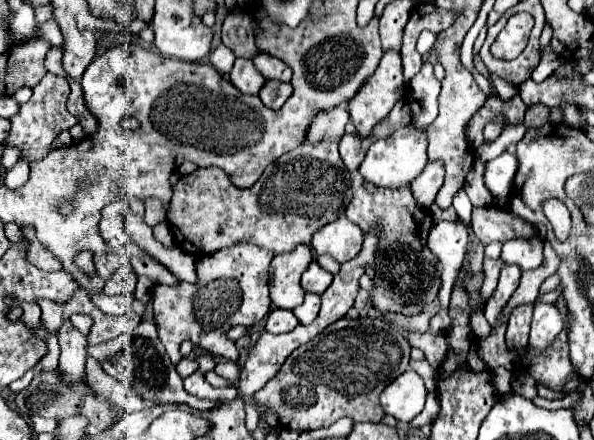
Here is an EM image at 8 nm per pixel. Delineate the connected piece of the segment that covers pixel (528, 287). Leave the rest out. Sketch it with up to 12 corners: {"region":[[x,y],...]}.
{"region":[[545,240],[545,260],[539,268],[523,272],[519,288],[501,312],[507,320],[513,306],[533,304],[539,286],[559,266],[559,256]]}

